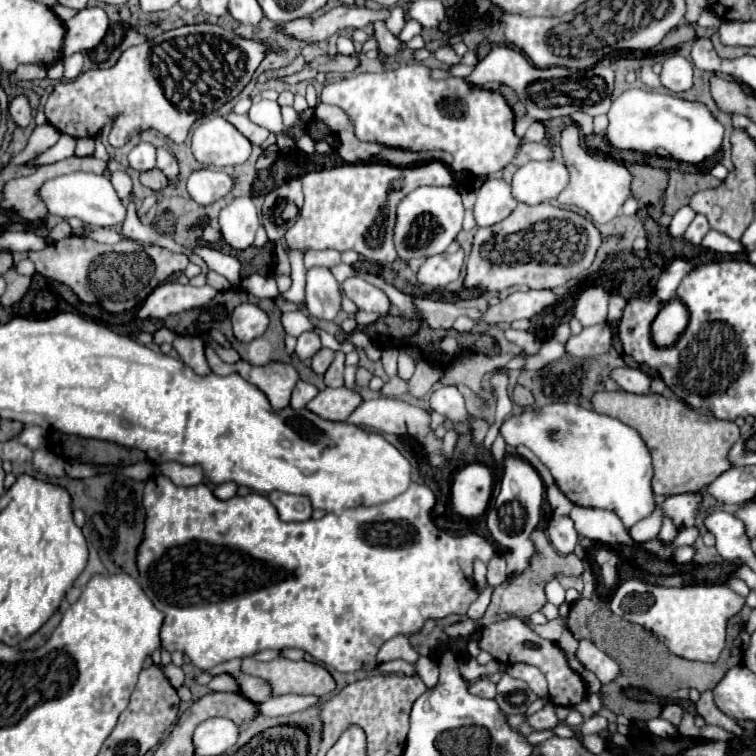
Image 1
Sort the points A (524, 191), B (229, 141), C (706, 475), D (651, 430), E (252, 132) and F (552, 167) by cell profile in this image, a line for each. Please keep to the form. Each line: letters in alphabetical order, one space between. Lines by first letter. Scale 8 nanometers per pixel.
A F
B
C D
E

